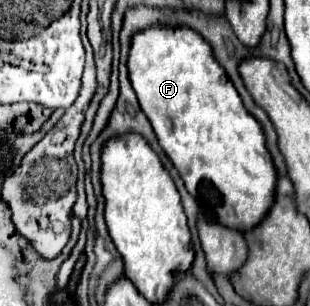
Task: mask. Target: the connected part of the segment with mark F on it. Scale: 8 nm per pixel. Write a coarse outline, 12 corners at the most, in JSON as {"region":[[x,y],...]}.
{"region":[[188,27],[134,33],[128,77],[200,211],[252,229],[276,169]]}

